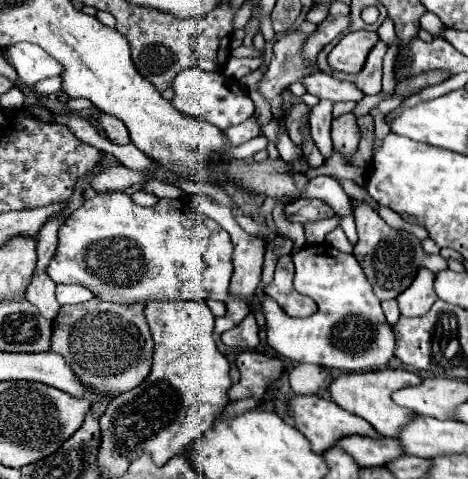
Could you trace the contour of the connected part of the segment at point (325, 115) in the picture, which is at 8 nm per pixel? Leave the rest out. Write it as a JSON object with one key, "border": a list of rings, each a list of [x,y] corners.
{"border":[[[322,99],[318,105],[310,111],[310,131],[316,147],[328,159],[332,155],[332,139],[330,139],[330,123],[332,123],[332,107],[334,101]]]}

